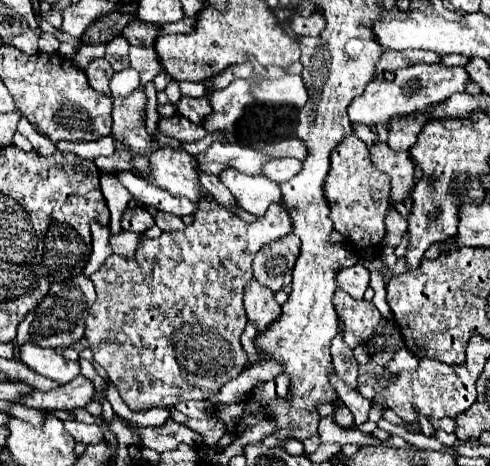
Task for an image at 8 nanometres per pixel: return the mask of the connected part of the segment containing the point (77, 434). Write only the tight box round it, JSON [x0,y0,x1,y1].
[64,422,102,444]

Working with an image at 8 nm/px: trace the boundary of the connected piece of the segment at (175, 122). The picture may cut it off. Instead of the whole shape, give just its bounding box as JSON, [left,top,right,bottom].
[158,116,206,142]

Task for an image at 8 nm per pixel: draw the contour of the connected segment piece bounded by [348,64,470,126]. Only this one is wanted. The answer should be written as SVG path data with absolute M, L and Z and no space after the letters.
M414 64L408 68L402 68L396 72L396 78L388 82L386 78L374 78L364 94L356 98L350 108L348 116L350 122L360 122L366 126L374 126L378 122L388 122L394 114L412 114L416 110L422 110L428 104L436 104L440 100L446 100L454 92L462 92L468 84L466 70L462 66L444 66L444 64Z

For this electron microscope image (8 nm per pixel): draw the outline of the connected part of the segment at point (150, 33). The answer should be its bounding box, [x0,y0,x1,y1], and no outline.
[122,20,160,48]

